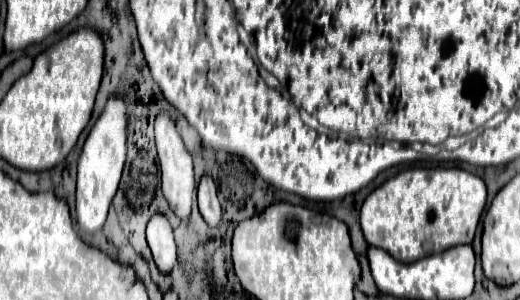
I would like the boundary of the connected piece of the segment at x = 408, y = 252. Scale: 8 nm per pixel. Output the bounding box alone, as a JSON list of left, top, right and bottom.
[360,168,486,262]

